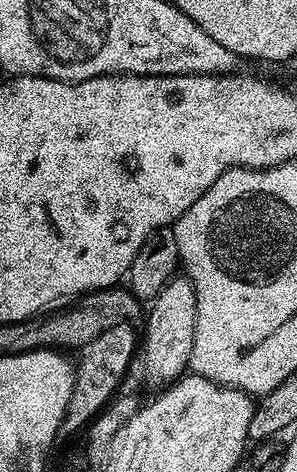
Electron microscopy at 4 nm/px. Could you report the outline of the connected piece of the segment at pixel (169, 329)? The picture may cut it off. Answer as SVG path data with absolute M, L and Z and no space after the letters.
M173 277L172 280L157 293L155 299L151 300L149 307L152 308L150 308L149 311L147 308L146 311L146 319L148 315L148 324L145 325L144 331L142 327L142 355L144 351L144 367L148 370L148 375L154 382L160 383L159 385L168 385L179 379L181 375L185 374L185 372L189 370L190 364L194 359L194 352L196 350L196 294L194 293L194 285L192 284L191 279L187 277Z

